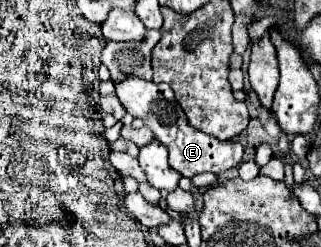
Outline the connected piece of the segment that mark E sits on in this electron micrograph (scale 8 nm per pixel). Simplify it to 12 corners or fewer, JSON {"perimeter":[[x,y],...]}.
{"perimeter":[[116,82],[120,104],[142,118],[186,178],[226,172],[244,146],[186,124],[168,84]]}

